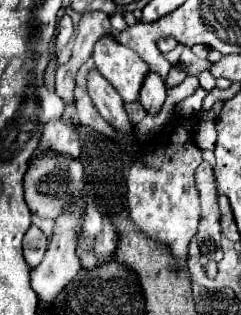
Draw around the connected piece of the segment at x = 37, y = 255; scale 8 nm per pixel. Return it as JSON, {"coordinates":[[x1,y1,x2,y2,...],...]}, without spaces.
{"coordinates":[[32,225,24,235,24,259,26,259,26,263,30,267,36,267,44,259,46,247,48,247,48,237,36,225]]}

